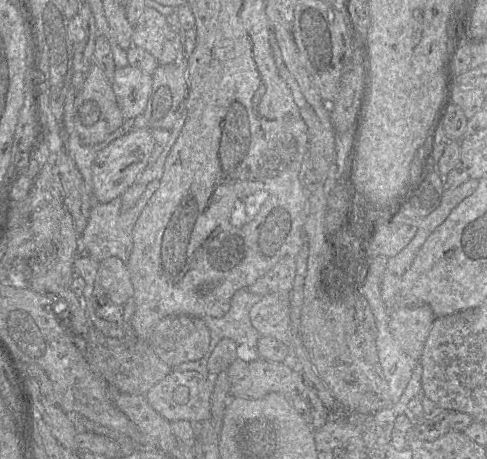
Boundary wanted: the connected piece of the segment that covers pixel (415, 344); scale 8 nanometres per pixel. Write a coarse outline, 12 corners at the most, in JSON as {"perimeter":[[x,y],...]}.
{"perimeter":[[427,305],[393,309],[389,330],[419,360],[435,319]]}

